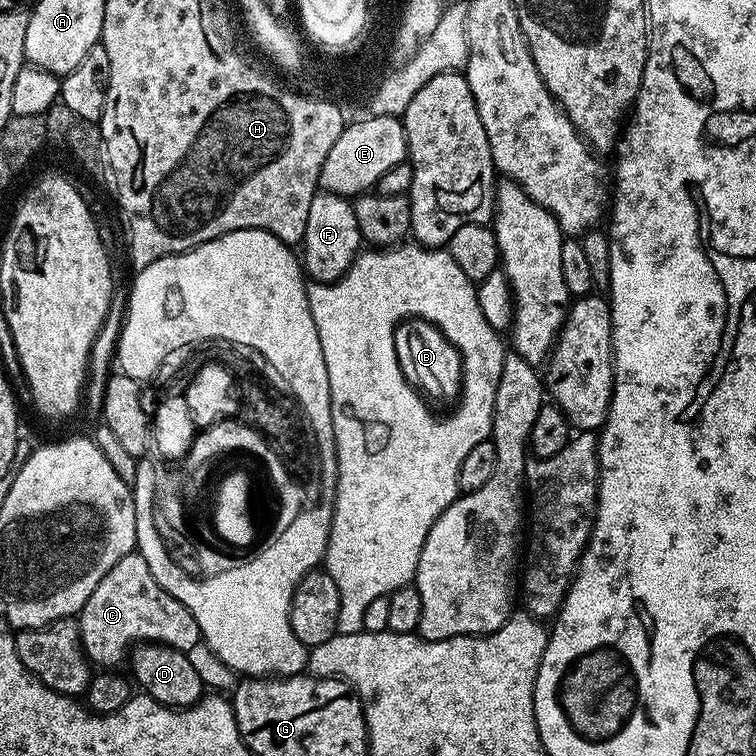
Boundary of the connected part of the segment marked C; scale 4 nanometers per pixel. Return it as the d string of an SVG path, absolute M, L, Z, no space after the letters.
M135 550L118 558L118 562L114 562L114 566L106 570L106 578L102 578L102 582L94 586L94 594L86 598L86 606L82 606L78 614L78 623L80 625L80 645L84 647L84 655L93 665L100 664L96 666L104 670L115 669L120 666L116 664L122 663L123 660L125 663L130 649L141 642L165 644L168 648L191 653L192 647L196 643L199 645L202 640L198 622L194 622L194 614L190 614L190 610L186 610L186 606L182 606L178 598L166 594L166 590L162 590L162 586L154 582L154 574L150 574L150 566L146 566L146 558L142 558Z

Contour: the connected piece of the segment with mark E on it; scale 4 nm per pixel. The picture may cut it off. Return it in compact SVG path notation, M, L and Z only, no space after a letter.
M374 116L363 118L349 123L338 134L338 142L330 149L330 154L326 154L326 162L322 162L322 174L320 175L320 188L325 192L332 192L347 198L355 198L369 190L375 189L379 185L382 174L386 174L394 166L405 163L408 154L408 143L404 133L403 119L394 116Z

